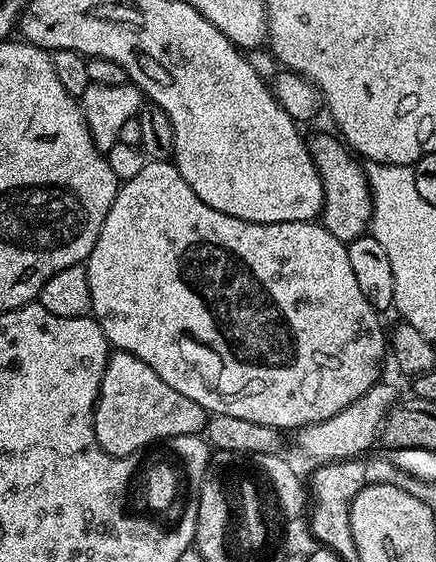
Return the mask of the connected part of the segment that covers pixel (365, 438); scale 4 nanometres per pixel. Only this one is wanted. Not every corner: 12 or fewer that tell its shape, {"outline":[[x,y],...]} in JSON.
{"outline":[[379,380],[348,408],[298,427],[314,464],[357,459],[376,442],[393,388]]}

